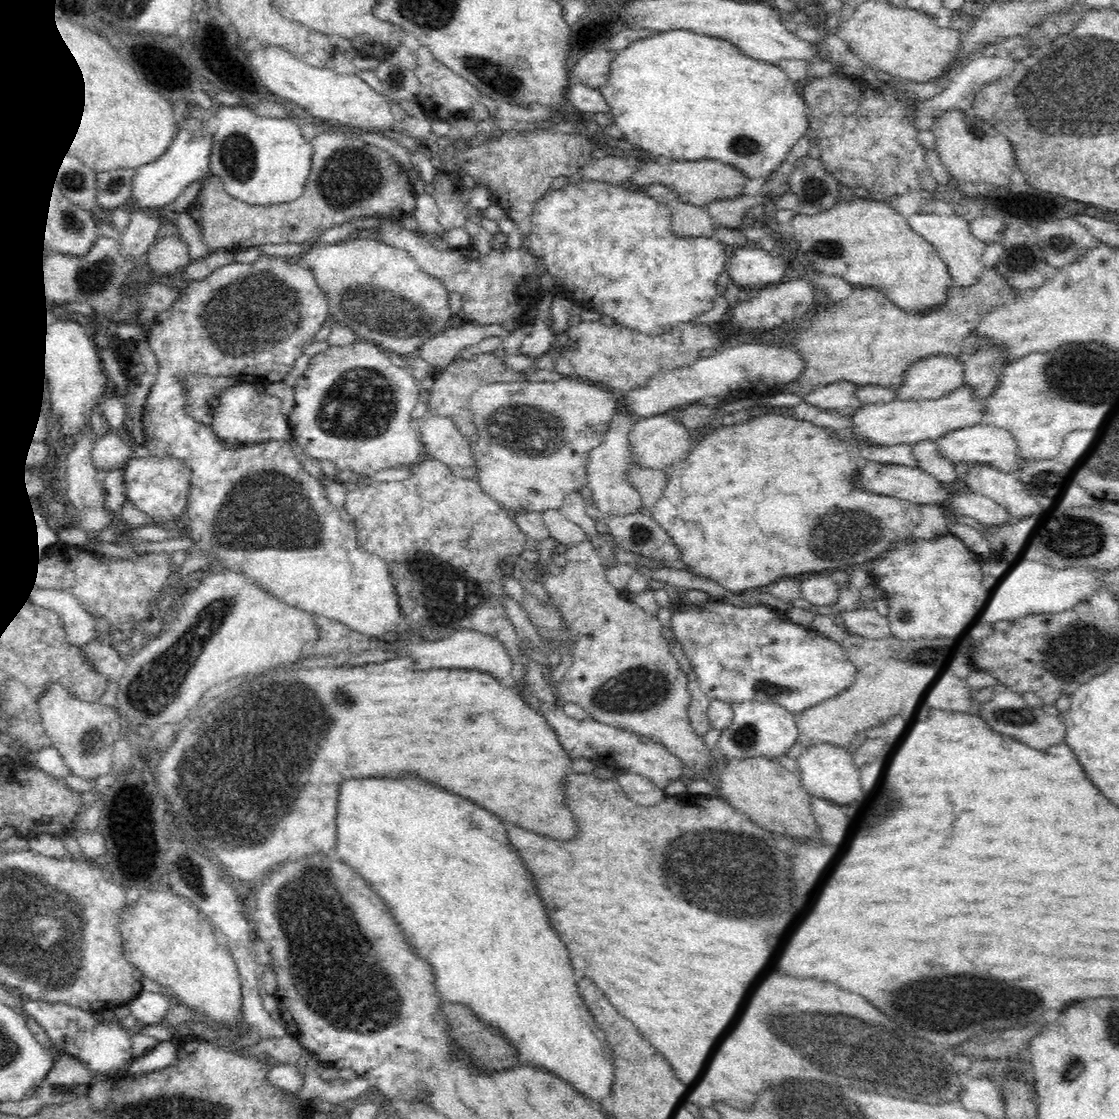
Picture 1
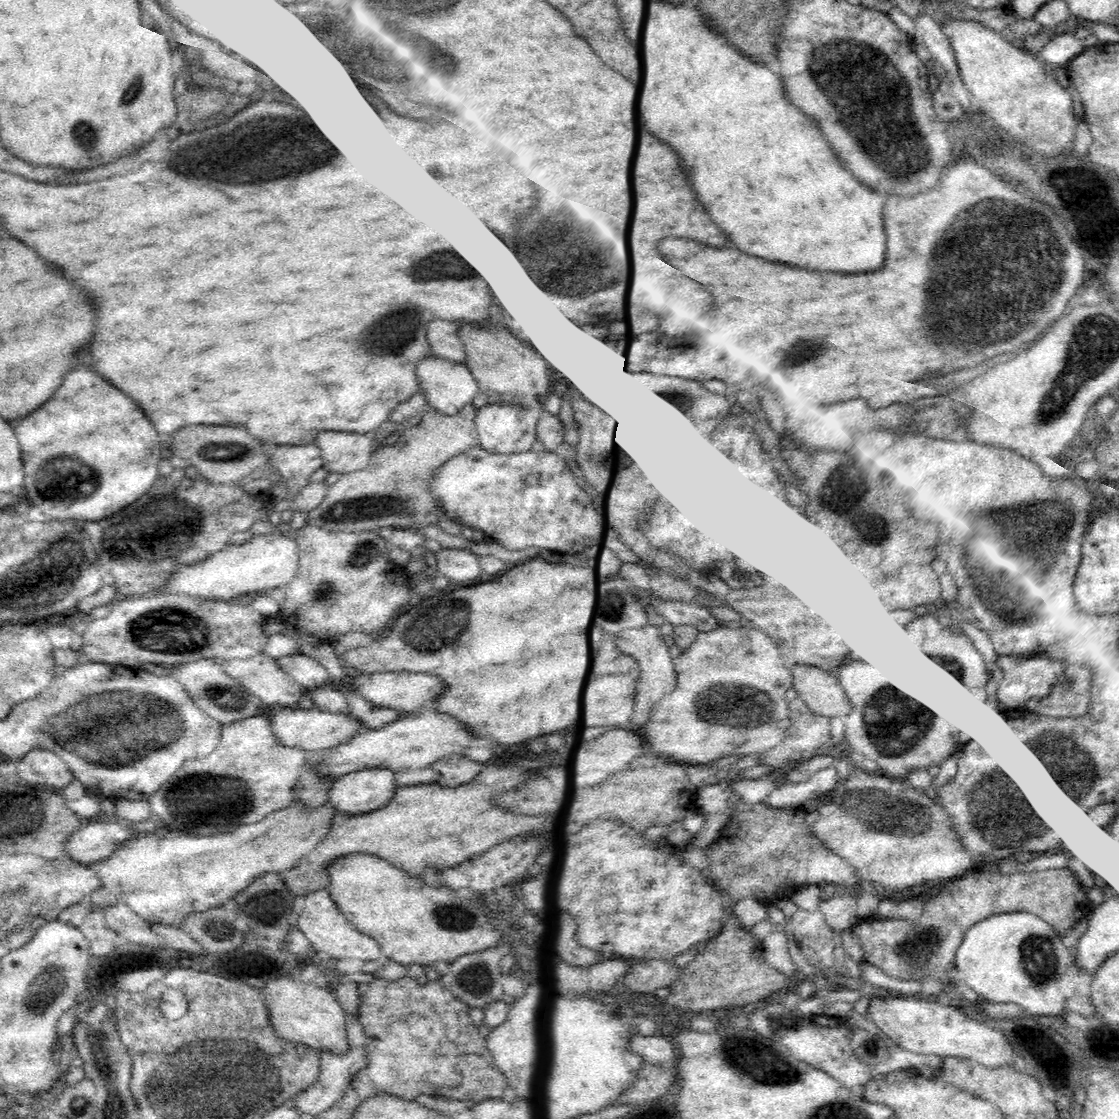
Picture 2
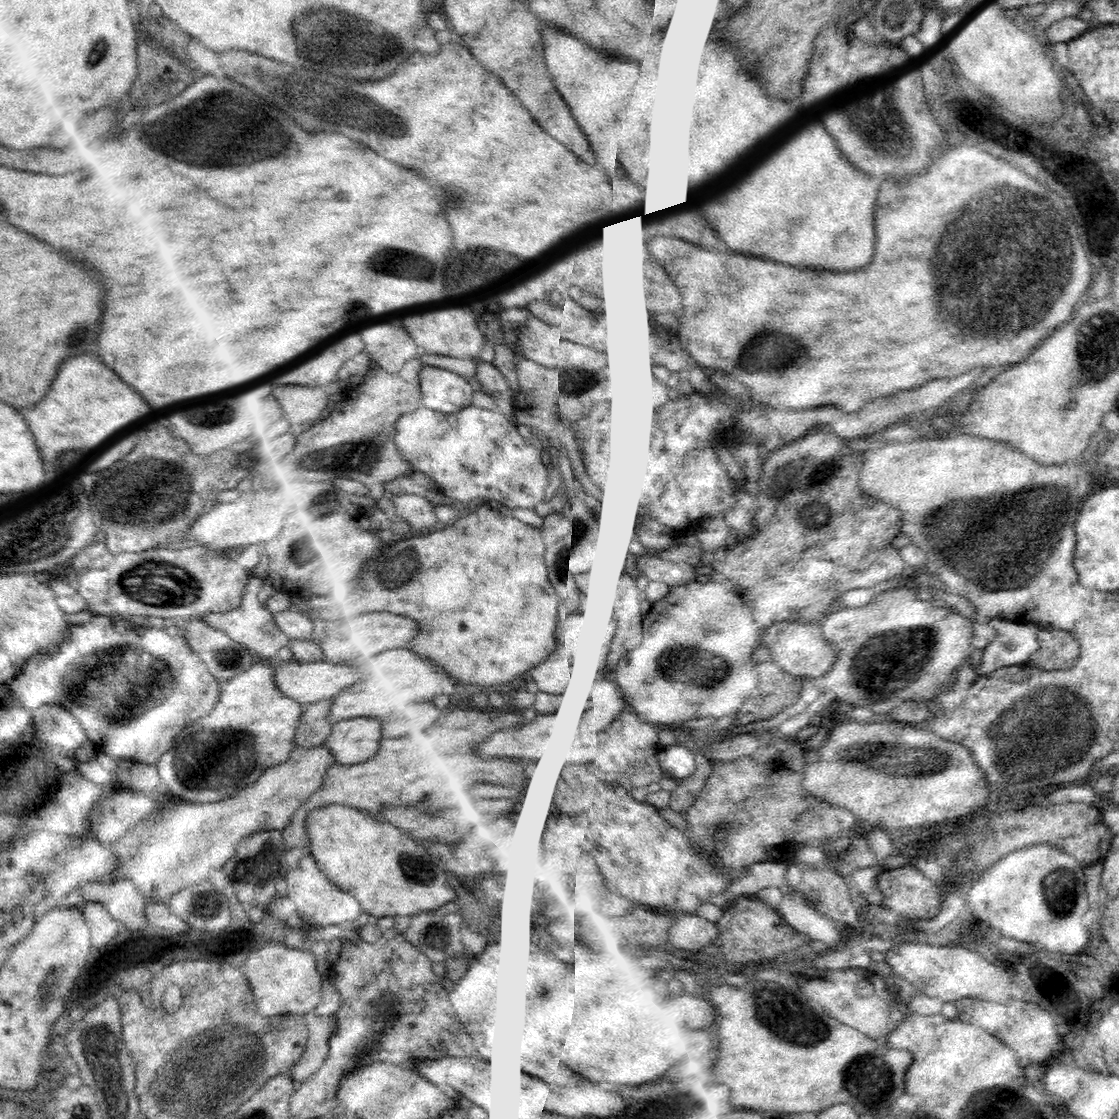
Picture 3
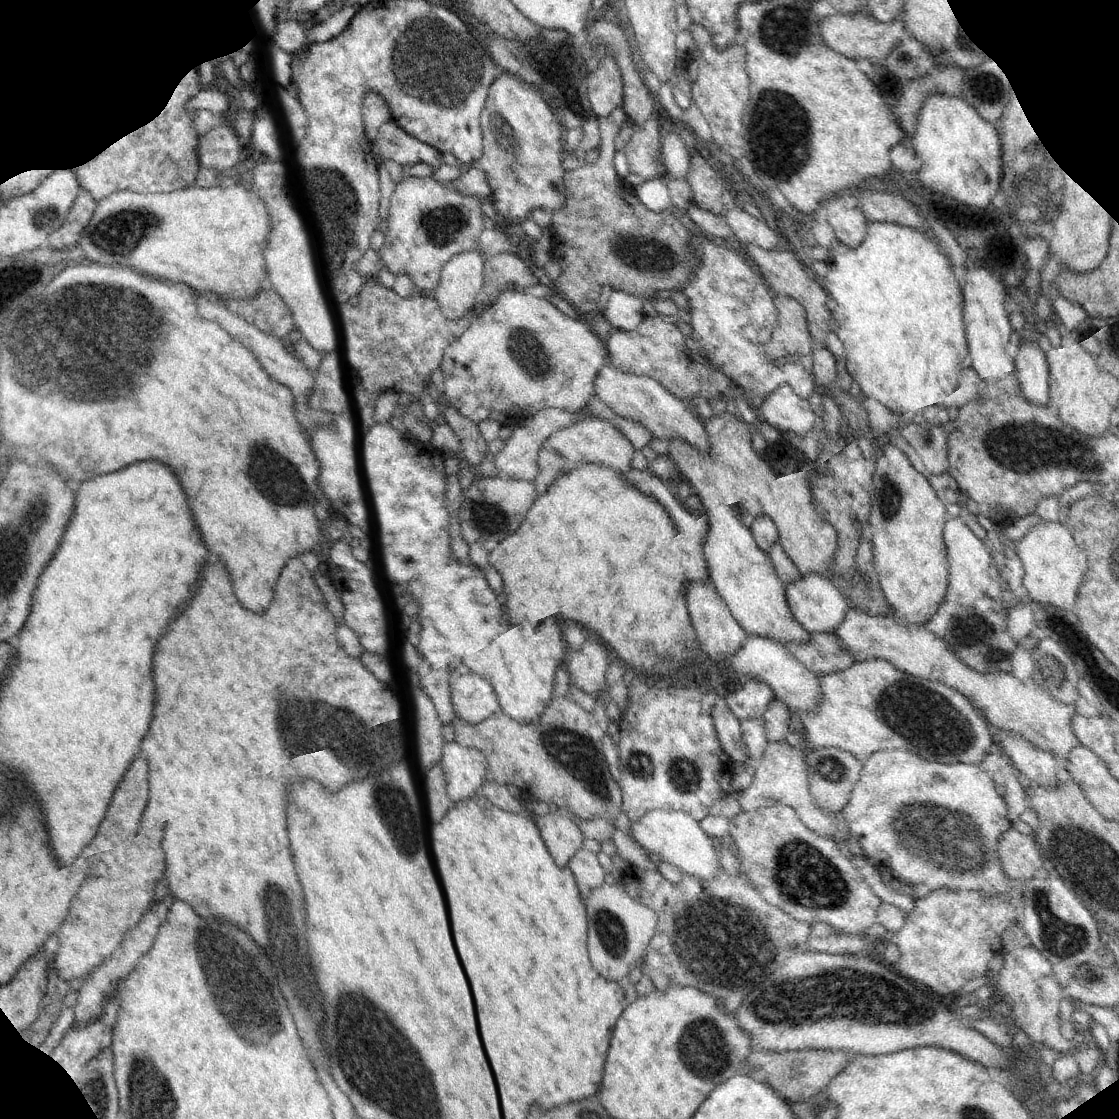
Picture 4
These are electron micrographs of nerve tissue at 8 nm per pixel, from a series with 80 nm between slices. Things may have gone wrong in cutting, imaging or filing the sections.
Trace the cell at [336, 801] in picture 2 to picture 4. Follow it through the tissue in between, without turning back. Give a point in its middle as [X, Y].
[821, 606]

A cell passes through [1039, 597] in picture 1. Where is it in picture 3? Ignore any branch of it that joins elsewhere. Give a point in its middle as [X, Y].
[256, 518]

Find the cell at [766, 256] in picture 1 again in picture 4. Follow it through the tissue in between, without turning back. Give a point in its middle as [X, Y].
[785, 408]

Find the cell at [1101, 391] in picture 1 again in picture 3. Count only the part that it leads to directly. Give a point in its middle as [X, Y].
[255, 724]

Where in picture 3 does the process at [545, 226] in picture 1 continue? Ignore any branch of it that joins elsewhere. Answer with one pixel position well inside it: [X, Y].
[643, 857]

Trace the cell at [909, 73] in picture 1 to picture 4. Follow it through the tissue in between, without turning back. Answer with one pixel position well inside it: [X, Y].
[1084, 398]

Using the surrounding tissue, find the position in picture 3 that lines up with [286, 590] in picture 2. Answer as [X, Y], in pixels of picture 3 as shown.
[268, 547]

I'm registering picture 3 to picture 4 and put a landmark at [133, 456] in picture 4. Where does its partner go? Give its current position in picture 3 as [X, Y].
[877, 235]

